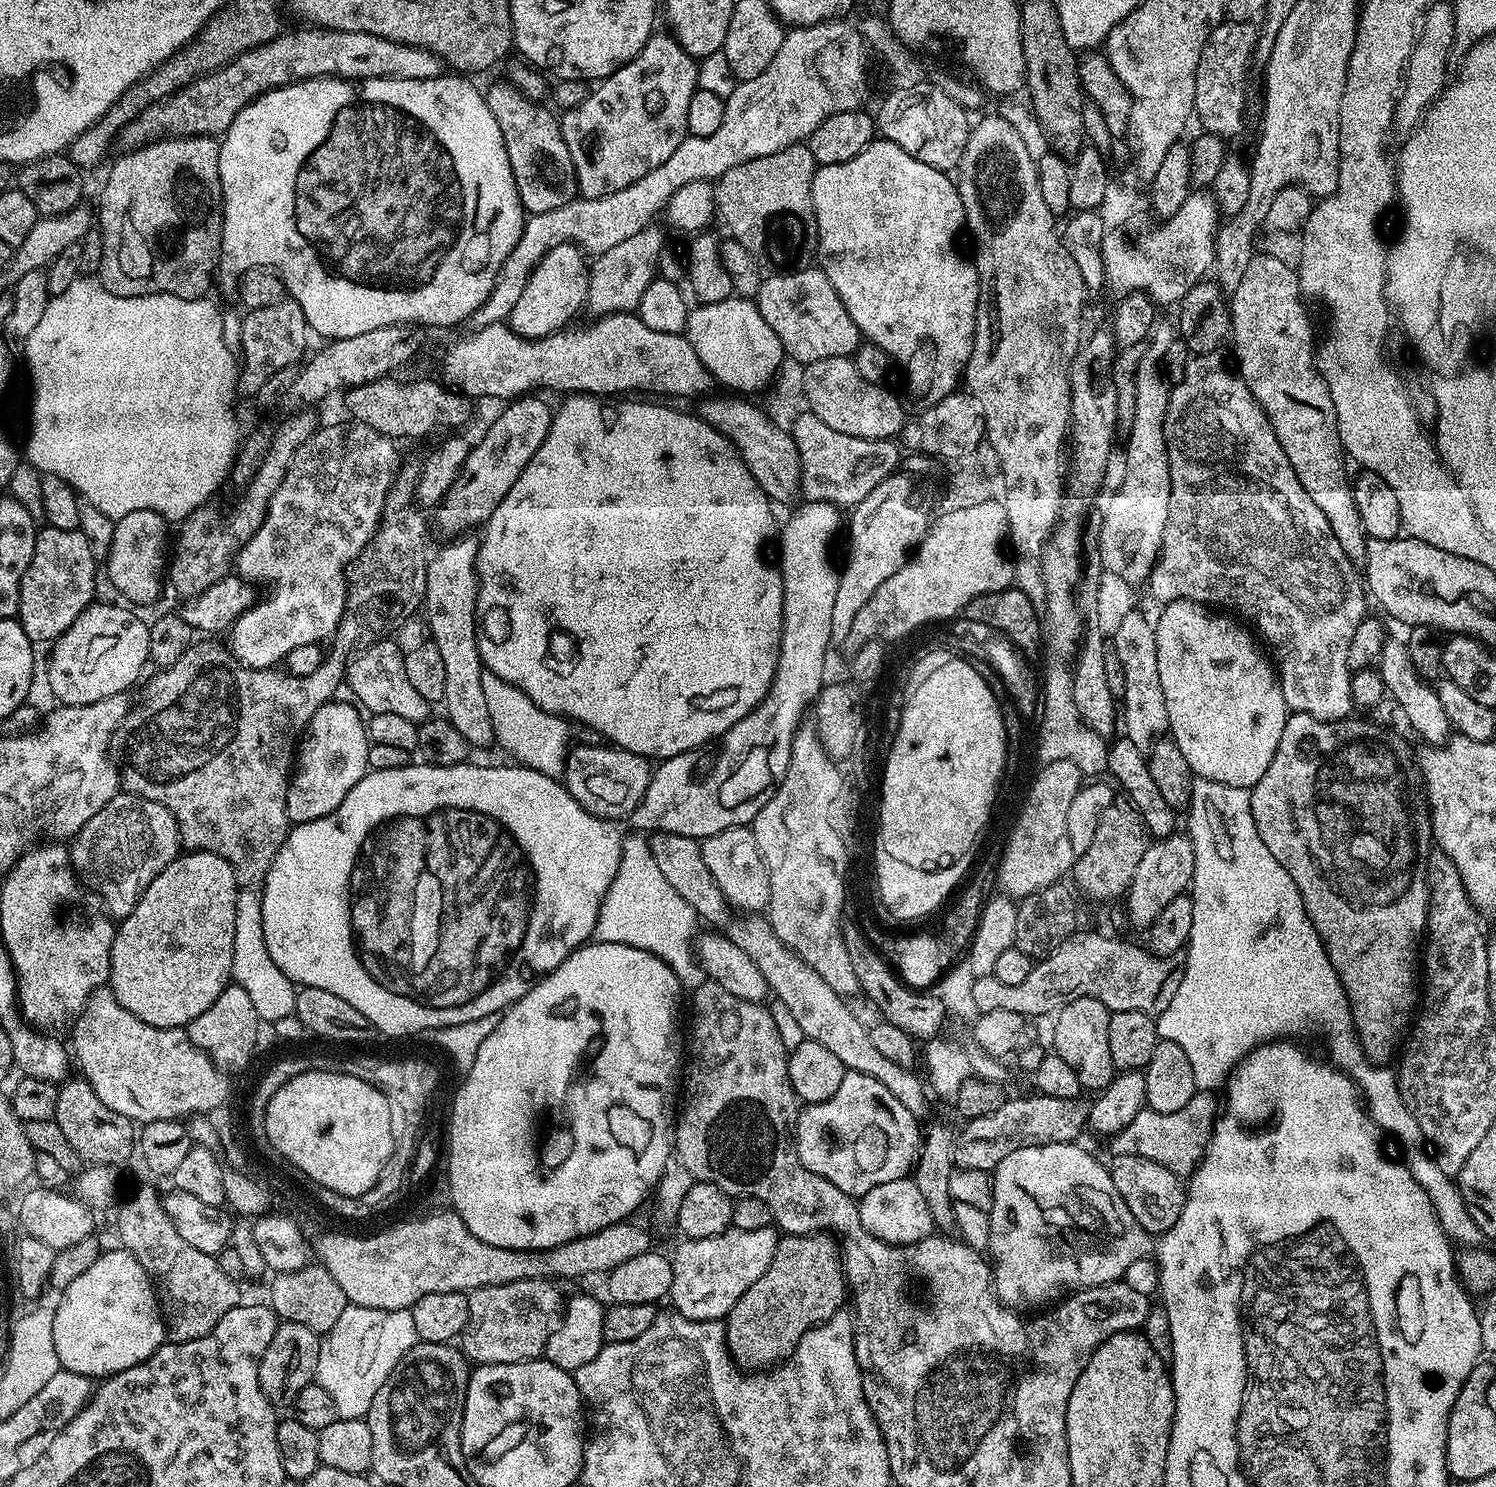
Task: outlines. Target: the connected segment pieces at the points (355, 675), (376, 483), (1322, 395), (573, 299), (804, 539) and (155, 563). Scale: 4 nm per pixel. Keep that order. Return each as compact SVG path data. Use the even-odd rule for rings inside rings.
M378 639L363 652L353 655L351 663L348 665L346 688L357 696L355 699L358 701L359 707L369 713L399 714L401 718L410 718L410 722L415 724L429 719L428 700L422 698L422 694L418 694L418 690L414 690L412 683L406 679L404 653L401 652L395 639Z
M348 422L343 428L340 424L332 424L321 426L310 438L306 438L306 442L302 442L302 446L298 446L298 450L294 454L294 458L290 458L290 470L286 470L286 478L282 478L282 486L278 486L278 490L274 494L274 498L270 498L270 506L266 510L266 518L262 522L262 526L258 526L258 530L249 538L246 543L239 545L234 568L244 580L256 584L268 584L268 597L265 600L257 599L251 608L245 610L243 614L230 627L230 635L232 634L232 644L230 643L230 651L240 663L247 665L248 668L271 668L287 661L290 650L298 650L298 646L310 646L311 644L320 644L329 638L332 638L339 626L340 619L343 616L344 607L347 604L348 592L348 573L352 563L362 554L362 550L370 542L372 536L376 532L376 528L380 524L380 515L383 512L383 503L386 502L387 492L391 490L392 481L396 477L397 469L401 465L402 456L396 453L397 445L391 436L383 436L374 430L367 428L365 424L357 424Z
M1253 255L1250 266L1246 266L1246 274L1242 278L1242 282L1238 282L1238 290L1231 293L1230 311L1232 314L1232 330L1230 333L1231 343L1236 343L1236 364L1238 375L1243 380L1244 385L1250 390L1250 394L1258 402L1258 406L1266 414L1266 418L1270 422L1270 426L1274 430L1274 434L1278 438L1278 442L1282 446L1282 450L1286 454L1286 458L1290 458L1290 466L1294 466L1294 474L1298 474L1298 482L1302 482L1302 490L1306 490L1306 494L1310 494L1310 498L1314 502L1314 506L1318 506L1318 510L1322 510L1322 514L1326 514L1326 522L1330 522L1330 530L1334 530L1334 538L1338 538L1338 546L1342 550L1346 550L1346 554L1352 559L1352 563L1362 566L1368 557L1368 537L1364 535L1364 527L1360 521L1358 514L1358 506L1354 502L1354 494L1352 493L1352 484L1350 476L1348 480L1348 468L1344 465L1346 461L1346 453L1343 444L1340 442L1338 434L1338 418L1334 414L1334 398L1330 398L1330 390L1328 383L1318 367L1317 361L1314 359L1314 344L1312 348L1312 320L1308 317L1308 312L1304 309L1306 303L1305 297L1300 290L1300 278L1295 267L1292 268L1284 260L1279 260L1276 256L1260 256Z
M563 244L562 246L554 246L554 250L546 253L538 262L538 266L534 266L534 270L528 275L526 290L522 290L521 296L518 297L518 302L514 302L514 310L510 317L510 327L519 336L524 336L527 340L540 340L544 336L551 336L553 332L561 331L571 321L568 319L579 308L583 309L585 307L588 298L589 265L586 260L584 264L584 259L586 259L585 253L577 248L576 245Z
M814 500L802 504L802 508L798 509L788 521L783 521L782 527L778 532L778 544L780 540L780 560L778 559L778 567L780 577L784 580L784 617L782 618L782 638L780 639L780 653L778 654L778 666L774 674L774 682L770 686L770 690L766 694L764 701L758 705L750 714L746 714L746 718L742 718L734 726L730 726L730 730L726 730L719 740L702 748L695 748L689 752L683 752L677 756L670 756L667 760L661 760L655 765L650 782L646 786L646 794L642 798L639 808L632 811L630 823L633 829L643 830L648 834L657 832L673 832L679 836L688 836L691 840L703 841L705 838L718 834L727 828L743 828L751 825L752 819L762 810L762 806L766 806L766 802L770 802L772 793L776 787L782 782L782 778L786 774L786 770L790 766L790 750L792 749L792 739L796 733L796 729L800 727L805 719L804 711L809 711L810 705L820 694L820 689L826 683L824 677L824 659L828 656L828 648L832 644L832 635L830 634L830 618L834 611L834 597L838 594L838 582L840 581L840 573L837 565L832 565L832 539L836 536L836 531L841 531L842 520L840 524L841 509L835 504L828 504L825 500Z
M136 510L115 521L113 544L106 561L108 578L127 603L146 606L152 603L164 583L166 568L166 532L170 528L164 516L152 510Z

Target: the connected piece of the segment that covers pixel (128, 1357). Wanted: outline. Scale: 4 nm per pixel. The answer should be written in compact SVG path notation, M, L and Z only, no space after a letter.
M105 1251L81 1276L63 1289L64 1297L51 1317L54 1350L65 1372L107 1378L140 1364L166 1340L166 1320L157 1289L131 1252Z

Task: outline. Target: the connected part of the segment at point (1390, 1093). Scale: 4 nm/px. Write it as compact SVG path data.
M1193 779L1191 803L1186 808L1186 832L1192 837L1194 846L1194 874L1190 885L1194 926L1190 926L1185 970L1178 990L1170 1006L1155 1017L1157 1037L1182 1046L1186 1058L1190 1058L1197 1089L1216 1090L1219 1084L1221 1087L1227 1081L1232 1075L1232 1069L1253 1048L1281 1038L1300 1038L1296 1036L1302 1035L1307 1028L1320 1028L1328 1043L1328 1052L1332 1055L1331 1063L1356 1083L1363 1103L1381 1133L1388 1135L1389 1132L1404 1147L1403 1159L1414 1174L1418 1186L1426 1190L1444 1231L1452 1238L1479 1237L1480 1231L1466 1210L1459 1187L1453 1177L1439 1169L1435 1155L1430 1154L1426 1147L1418 1122L1403 1104L1397 1077L1391 1071L1388 1073L1387 1067L1373 1064L1362 1050L1340 976L1326 954L1320 935L1308 920L1298 886L1294 886L1290 874L1282 870L1278 858L1266 850L1266 842L1262 842L1258 834L1258 826L1254 826L1254 814L1250 810L1251 797L1251 791L1246 788Z

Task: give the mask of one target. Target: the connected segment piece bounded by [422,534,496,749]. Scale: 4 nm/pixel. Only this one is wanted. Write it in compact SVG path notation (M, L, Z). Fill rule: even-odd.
M464 534L453 544L448 544L428 562L428 581L423 600L423 619L426 621L430 643L438 646L440 657L446 669L446 694L442 701L443 715L452 723L454 730L466 738L473 749L496 744L494 722L490 722L490 709L482 691L482 674L486 671L480 661L476 641L478 613L476 599L480 593L480 578L476 575L476 555L480 540L472 534Z

